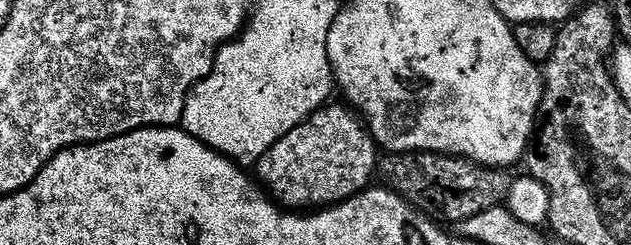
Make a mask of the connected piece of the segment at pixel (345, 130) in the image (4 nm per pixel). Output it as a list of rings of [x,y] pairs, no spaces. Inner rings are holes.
[[[326,103],[283,139],[275,139],[255,162],[255,177],[272,200],[290,211],[312,211],[346,201],[374,180],[379,146],[348,104]]]

